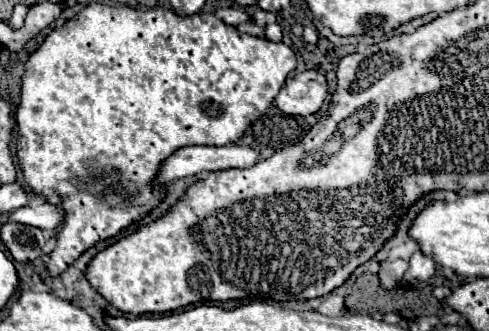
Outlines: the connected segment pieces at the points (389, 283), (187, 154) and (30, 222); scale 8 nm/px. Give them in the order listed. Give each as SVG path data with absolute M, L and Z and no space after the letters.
M394 260L394 262L382 262L380 264L380 284L384 288L394 288L400 284L404 272L408 270L408 262L406 260Z
M186 146L176 150L160 168L160 182L192 176L198 172L214 172L226 168L250 168L260 160L260 152L250 146Z
M42 204L42 206L36 206L36 208L30 208L30 206L22 206L18 210L14 210L10 214L10 220L12 222L20 222L20 224L26 224L26 226L36 226L36 228L56 228L62 220L62 212L60 212L60 206L52 206L52 204Z

